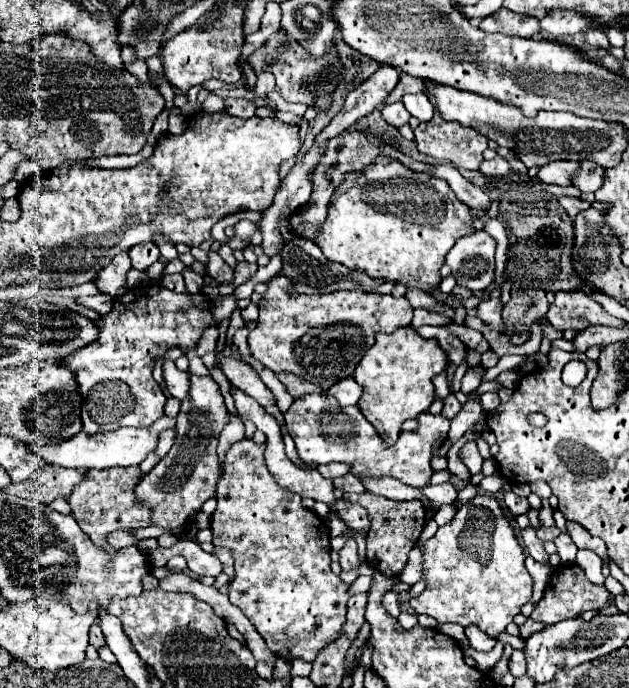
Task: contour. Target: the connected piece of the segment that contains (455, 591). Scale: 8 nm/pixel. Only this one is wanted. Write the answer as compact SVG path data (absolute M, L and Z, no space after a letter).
M478 494L470 502L458 504L454 520L440 526L424 544L422 558L426 588L418 598L410 600L410 606L416 614L428 614L440 624L476 624L496 638L532 598L534 580L524 566L524 548L492 494Z

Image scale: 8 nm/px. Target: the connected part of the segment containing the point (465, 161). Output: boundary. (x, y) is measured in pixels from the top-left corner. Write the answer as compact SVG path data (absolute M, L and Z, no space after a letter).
M438 114L430 122L422 122L416 130L416 144L418 150L424 154L430 154L442 162L450 162L456 168L466 170L478 170L478 166L484 162L482 152L488 148L488 138L484 134L478 134L478 130L470 130L470 126L462 126L460 122L446 122Z

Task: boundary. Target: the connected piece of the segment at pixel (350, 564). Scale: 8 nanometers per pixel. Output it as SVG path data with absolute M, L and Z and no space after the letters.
M346 532L346 536L348 536L348 542L346 542L346 546L338 554L340 554L340 566L342 566L342 570L350 572L350 570L360 568L360 556L358 556L352 532Z

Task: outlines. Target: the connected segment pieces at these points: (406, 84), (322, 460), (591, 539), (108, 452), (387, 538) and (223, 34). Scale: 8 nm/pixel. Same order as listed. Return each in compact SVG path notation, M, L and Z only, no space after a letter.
M400 74L400 82L390 92L390 96L386 98L386 102L396 102L404 94L408 94L408 92L424 92L424 90L426 90L426 80L424 78L414 78L410 74Z
M310 394L304 398L294 400L294 404L284 414L286 426L290 436L296 442L296 450L304 462L314 464L330 464L330 462L344 462L350 464L350 474L362 480L374 478L400 478L404 484L410 486L426 486L432 468L432 446L440 440L446 440L450 430L450 420L442 414L420 414L418 416L418 430L416 432L402 432L394 446L386 446L374 426L362 416L356 406L340 406L332 396L318 396Z
M568 522L566 528L568 528L568 534L570 534L570 538L574 540L574 544L576 544L578 548L588 548L588 550L596 552L600 558L604 558L602 554L606 554L606 544L604 544L600 538L592 536L592 534L586 532L580 524L574 524L574 522Z
M162 416L158 422L154 422L154 426L150 428L119 428L116 432L102 432L102 434L86 434L86 432L78 432L74 438L56 444L56 446L34 446L28 444L28 448L38 454L40 458L44 458L44 462L56 464L56 466L66 466L66 468L80 468L80 470L90 470L90 468L126 468L126 466L138 466L150 452L156 450L158 446L158 436L160 432L174 428L176 426L176 418L170 416Z
M370 492L364 494L344 494L344 502L360 504L370 514L370 530L366 536L366 560L374 572L386 574L386 576L398 576L402 568L406 566L408 552L418 544L418 536L422 532L422 526L426 522L426 510L422 502L396 502L382 496L372 496Z
M226 6L224 16L216 22L210 22L210 26L200 32L198 28L188 28L174 38L170 38L162 50L164 58L164 74L174 90L188 92L192 86L200 86L204 80L216 78L226 84L238 82L242 76L236 68L236 60L242 48L244 36L242 36L242 8Z

